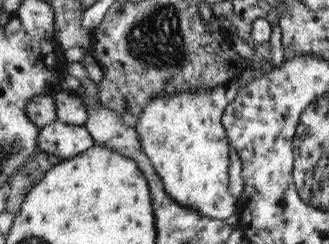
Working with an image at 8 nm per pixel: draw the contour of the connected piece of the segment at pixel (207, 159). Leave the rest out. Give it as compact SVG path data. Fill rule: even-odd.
M231 82L231 86L223 85L219 88L200 89L200 91L186 91L181 95L169 95L163 99L157 97L150 101L143 112L137 131L140 133L144 150L153 160L159 175L165 182L167 191L181 205L196 209L205 217L211 219L227 219L238 209L237 199L227 191L227 171L229 171L229 142L228 133L222 122L222 115L238 94L238 82Z

